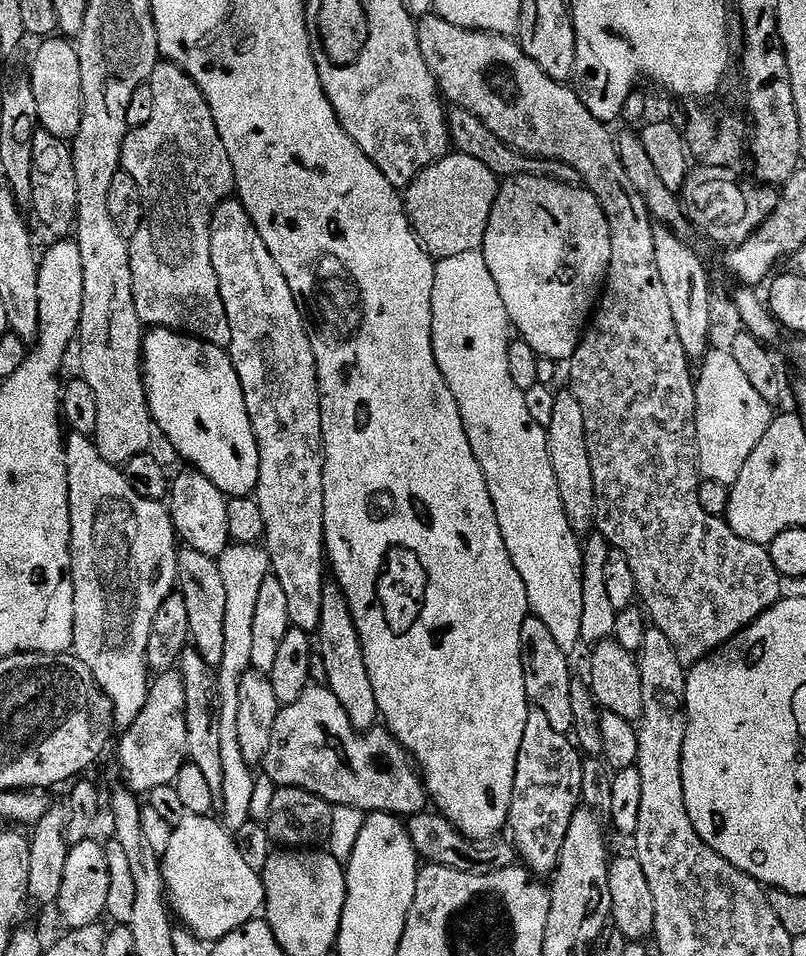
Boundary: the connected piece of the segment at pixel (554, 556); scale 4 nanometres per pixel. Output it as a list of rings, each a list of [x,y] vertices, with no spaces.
[[[483,251],[470,254],[454,254],[454,258],[436,261],[434,270],[434,290],[432,291],[432,345],[438,370],[442,370],[442,378],[446,378],[446,386],[450,386],[450,394],[454,394],[454,402],[458,402],[458,410],[462,414],[462,426],[466,426],[466,438],[470,438],[470,450],[474,450],[474,458],[478,458],[478,466],[482,466],[482,474],[486,478],[486,486],[490,490],[490,498],[494,502],[494,514],[498,514],[498,526],[502,530],[502,538],[506,542],[506,550],[510,550],[510,558],[514,562],[514,570],[522,574],[522,582],[526,582],[526,594],[531,615],[539,618],[550,630],[554,642],[562,646],[566,653],[575,653],[576,647],[581,647],[581,615],[582,615],[582,572],[583,552],[581,539],[576,536],[566,512],[562,510],[562,498],[558,494],[558,478],[554,478],[554,466],[550,466],[548,453],[548,433],[534,418],[530,418],[530,410],[526,410],[524,392],[514,386],[510,379],[510,358],[508,346],[510,343],[510,321],[506,314],[506,306],[502,306],[502,294],[498,294],[498,282],[494,282],[494,274],[490,274],[490,266],[486,266]]]

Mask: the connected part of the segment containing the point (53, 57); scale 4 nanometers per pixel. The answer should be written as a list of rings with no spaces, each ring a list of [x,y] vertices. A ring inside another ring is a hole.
[[[48,38],[36,52],[32,60],[32,73],[30,79],[34,90],[34,99],[38,105],[38,118],[41,129],[59,140],[73,141],[76,139],[78,130],[82,126],[82,62],[76,53],[76,44],[68,38]]]

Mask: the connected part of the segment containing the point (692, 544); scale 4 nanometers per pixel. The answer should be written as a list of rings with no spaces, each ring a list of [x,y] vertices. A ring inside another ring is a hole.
[[[435,14],[431,16],[421,16],[419,17],[416,29],[418,30],[418,44],[422,46],[422,58],[426,58],[426,66],[430,66],[430,74],[434,74],[436,79],[436,84],[439,86],[443,99],[447,101],[449,105],[461,108],[466,110],[470,114],[474,114],[474,118],[478,118],[486,126],[486,130],[492,131],[493,134],[498,134],[498,138],[504,144],[508,144],[515,152],[521,152],[524,156],[534,156],[537,160],[557,160],[562,162],[566,166],[570,166],[574,170],[578,170],[580,179],[582,181],[583,187],[587,188],[588,191],[594,193],[598,198],[598,202],[602,206],[602,210],[606,214],[606,222],[610,226],[610,266],[608,267],[608,279],[604,282],[604,287],[602,289],[602,295],[594,309],[594,315],[591,317],[590,323],[587,325],[586,331],[581,339],[580,345],[576,347],[576,353],[572,355],[570,363],[567,365],[568,368],[568,380],[570,383],[570,391],[574,394],[574,398],[578,398],[579,405],[582,406],[582,418],[586,418],[586,450],[590,450],[590,466],[594,470],[594,494],[596,495],[596,527],[595,531],[600,533],[608,540],[608,543],[611,545],[615,551],[626,554],[626,562],[630,562],[630,570],[634,574],[634,582],[636,583],[636,594],[639,600],[639,603],[642,605],[643,611],[646,613],[647,619],[658,630],[662,630],[662,634],[666,634],[666,638],[670,638],[670,646],[674,646],[674,654],[678,658],[678,662],[682,662],[685,666],[691,666],[699,662],[699,660],[704,660],[710,655],[711,652],[716,651],[717,648],[721,648],[724,643],[726,643],[730,638],[737,636],[741,630],[746,626],[753,624],[758,617],[765,612],[770,610],[770,606],[774,606],[779,600],[782,599],[780,594],[780,581],[782,579],[780,572],[774,566],[774,562],[770,558],[767,547],[763,544],[755,544],[754,542],[746,542],[746,538],[738,538],[738,534],[734,534],[734,530],[729,526],[727,519],[724,516],[711,516],[706,514],[706,510],[702,510],[702,502],[698,502],[698,490],[702,483],[702,477],[700,475],[700,466],[696,458],[696,382],[694,379],[694,372],[692,372],[688,367],[690,367],[690,361],[686,350],[682,346],[682,342],[678,342],[678,329],[674,327],[674,313],[670,311],[670,302],[666,298],[666,290],[662,287],[662,278],[658,274],[658,262],[654,262],[654,221],[652,215],[648,212],[648,207],[646,202],[642,198],[642,194],[638,194],[638,190],[634,190],[634,182],[630,182],[630,178],[626,174],[626,166],[622,166],[622,162],[618,158],[618,150],[616,149],[616,142],[613,136],[613,133],[608,133],[609,125],[603,120],[594,118],[594,114],[590,114],[590,110],[586,110],[586,106],[580,101],[580,96],[576,93],[575,87],[569,86],[567,83],[555,80],[550,78],[550,74],[546,74],[542,70],[542,66],[538,66],[538,62],[534,62],[528,57],[524,51],[521,50],[519,43],[515,39],[506,37],[506,36],[496,36],[492,32],[475,32],[469,28],[463,28],[462,26],[454,26],[450,22],[446,22],[440,16]]]

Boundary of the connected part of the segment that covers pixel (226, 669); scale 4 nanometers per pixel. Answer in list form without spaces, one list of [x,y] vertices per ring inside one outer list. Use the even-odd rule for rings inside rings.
[[[233,544],[218,557],[223,585],[226,586],[226,622],[223,659],[218,669],[218,739],[222,745],[222,794],[218,798],[222,823],[226,831],[235,833],[251,821],[250,802],[253,799],[256,776],[253,769],[242,758],[238,746],[237,715],[238,690],[242,677],[252,668],[250,653],[254,638],[254,613],[262,582],[270,574],[272,563],[268,549],[260,544]],[[221,804],[224,805],[221,806]]]

